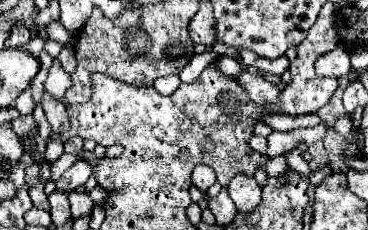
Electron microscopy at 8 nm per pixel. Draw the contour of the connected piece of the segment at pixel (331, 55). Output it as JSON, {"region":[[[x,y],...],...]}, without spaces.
{"region":[[[336,46],[334,50],[322,54],[316,64],[316,74],[318,76],[330,76],[330,78],[340,78],[344,74],[348,74],[352,70],[350,66],[350,54],[348,52],[342,52],[340,46]]]}

